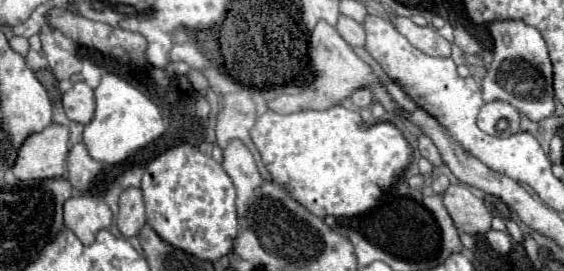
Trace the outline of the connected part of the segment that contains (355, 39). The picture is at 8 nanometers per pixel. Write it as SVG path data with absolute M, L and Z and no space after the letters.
M341 16L339 22L337 22L337 30L339 30L339 34L341 34L351 46L365 48L365 32L363 32L363 26L357 24L355 20L351 20L351 18L347 18L347 16Z

